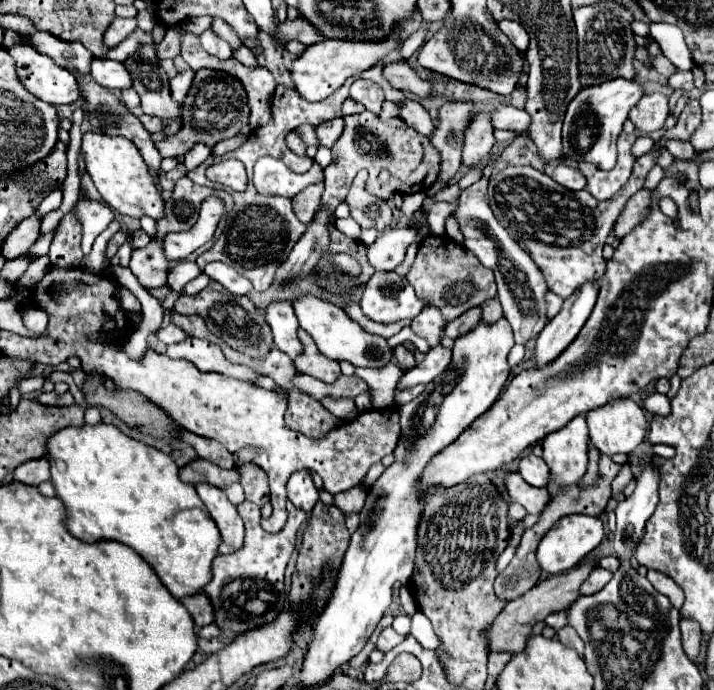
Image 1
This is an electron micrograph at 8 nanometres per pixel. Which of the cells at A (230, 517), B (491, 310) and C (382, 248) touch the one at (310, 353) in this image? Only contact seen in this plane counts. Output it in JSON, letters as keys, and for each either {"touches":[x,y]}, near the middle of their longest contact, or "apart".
{"A":"apart","B":"apart","C":"apart"}

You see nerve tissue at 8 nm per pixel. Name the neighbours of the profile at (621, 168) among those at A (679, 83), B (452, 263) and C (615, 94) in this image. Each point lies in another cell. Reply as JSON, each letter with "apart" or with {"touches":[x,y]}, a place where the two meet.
{"A":"apart","B":"apart","C":{"touches":[602,167]}}

